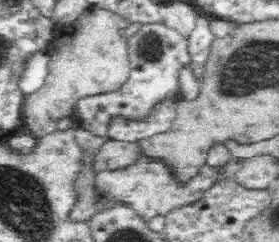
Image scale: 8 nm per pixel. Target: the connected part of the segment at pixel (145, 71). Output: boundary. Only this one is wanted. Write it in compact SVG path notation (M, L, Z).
M160 24L144 25L130 38L129 56L132 62L130 78L118 91L88 97L78 101L74 122L82 130L104 140L110 139L110 130L118 120L123 122L146 122L158 107L165 102L183 100L181 94L181 72L188 66L190 56L186 49L186 39L180 38L173 30Z

